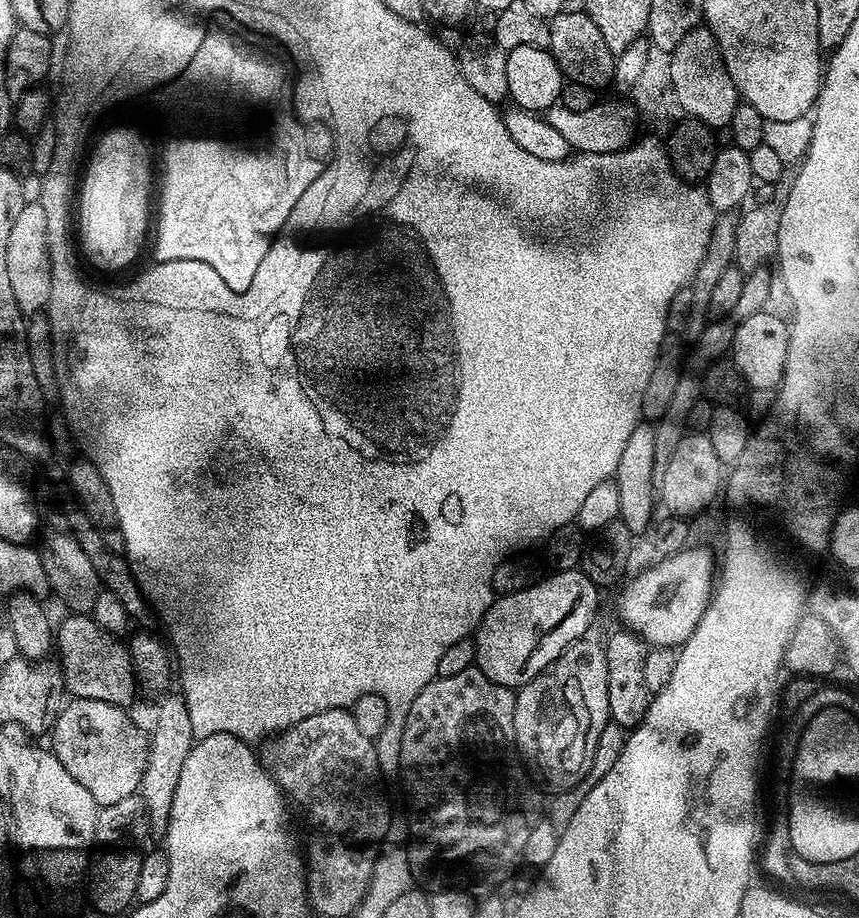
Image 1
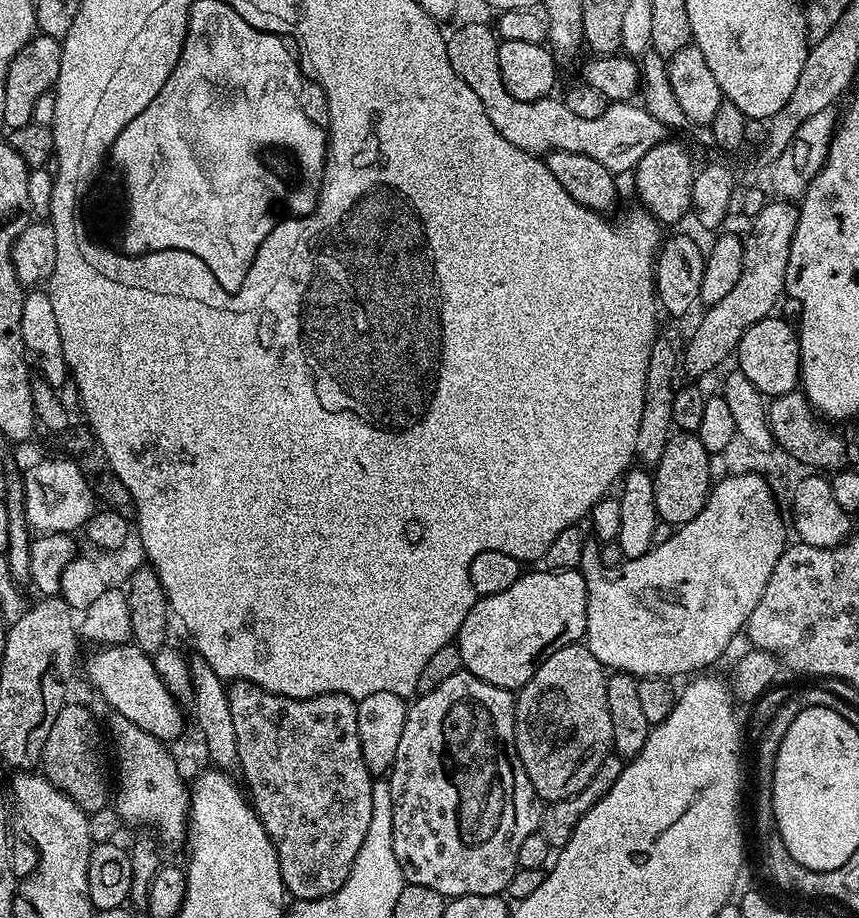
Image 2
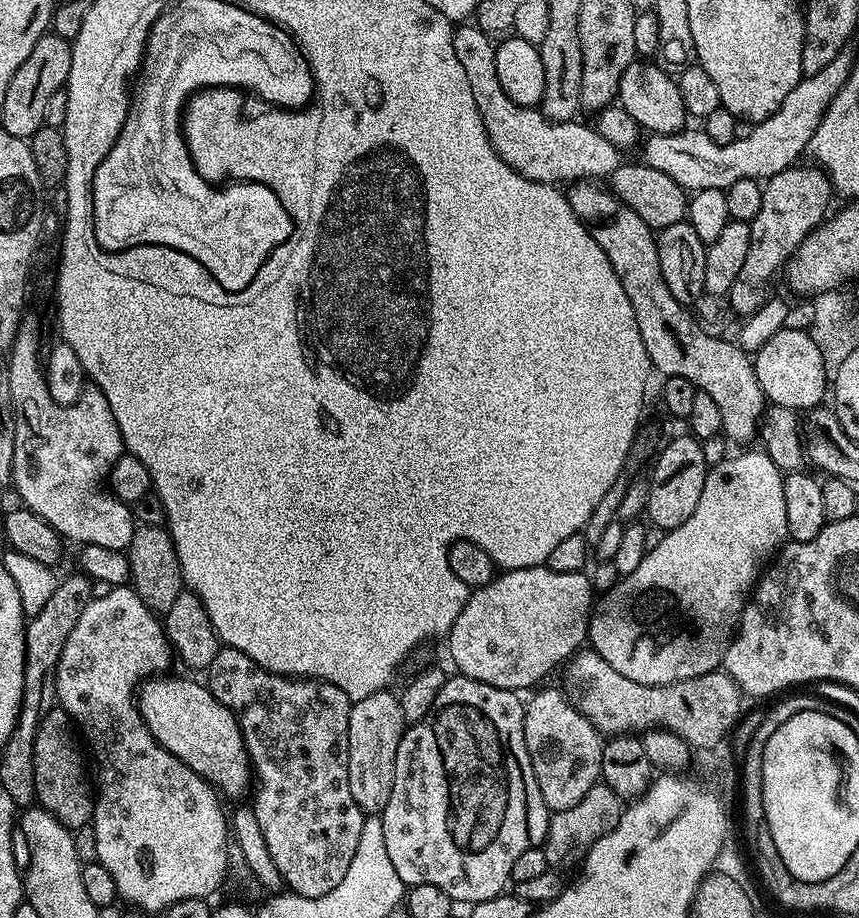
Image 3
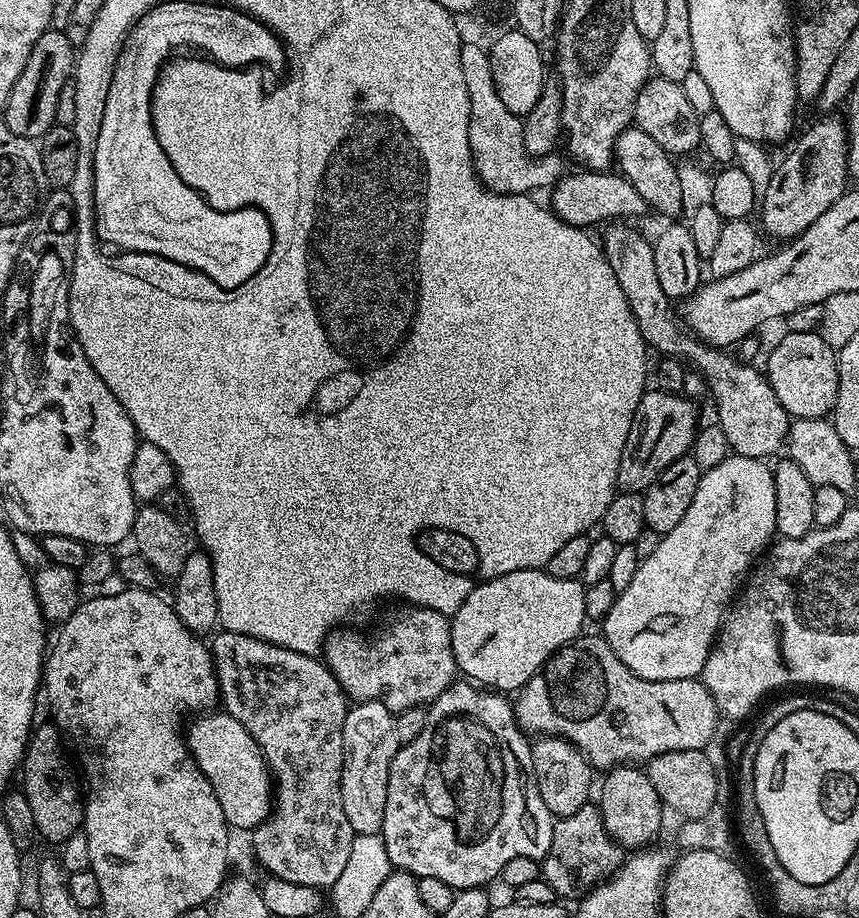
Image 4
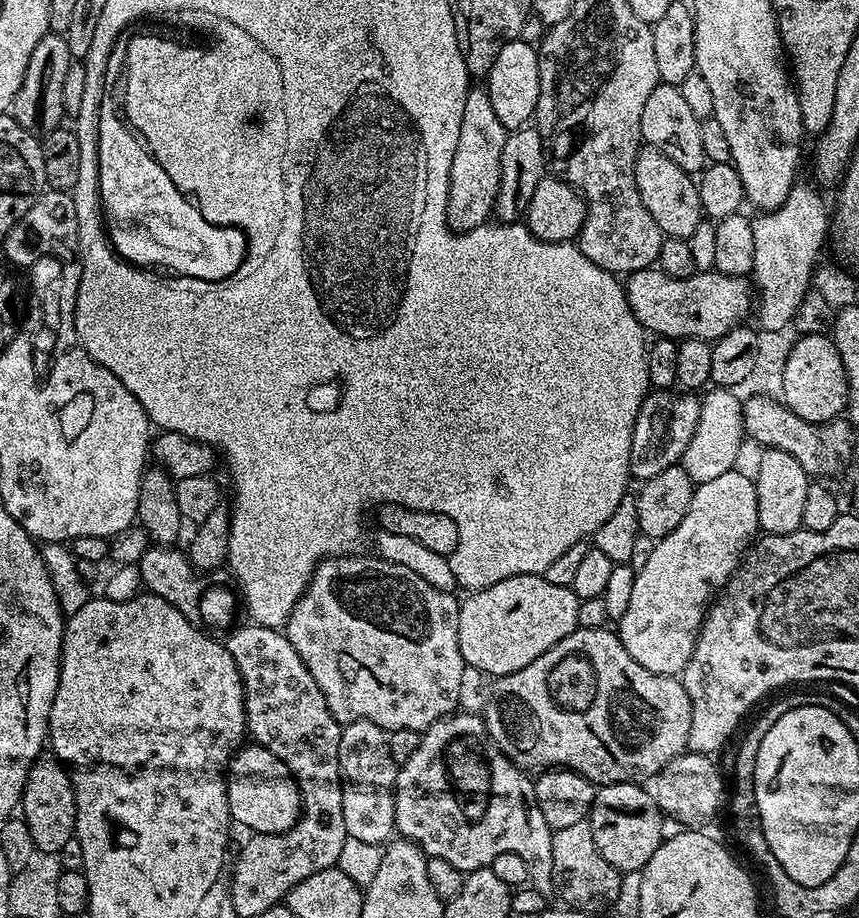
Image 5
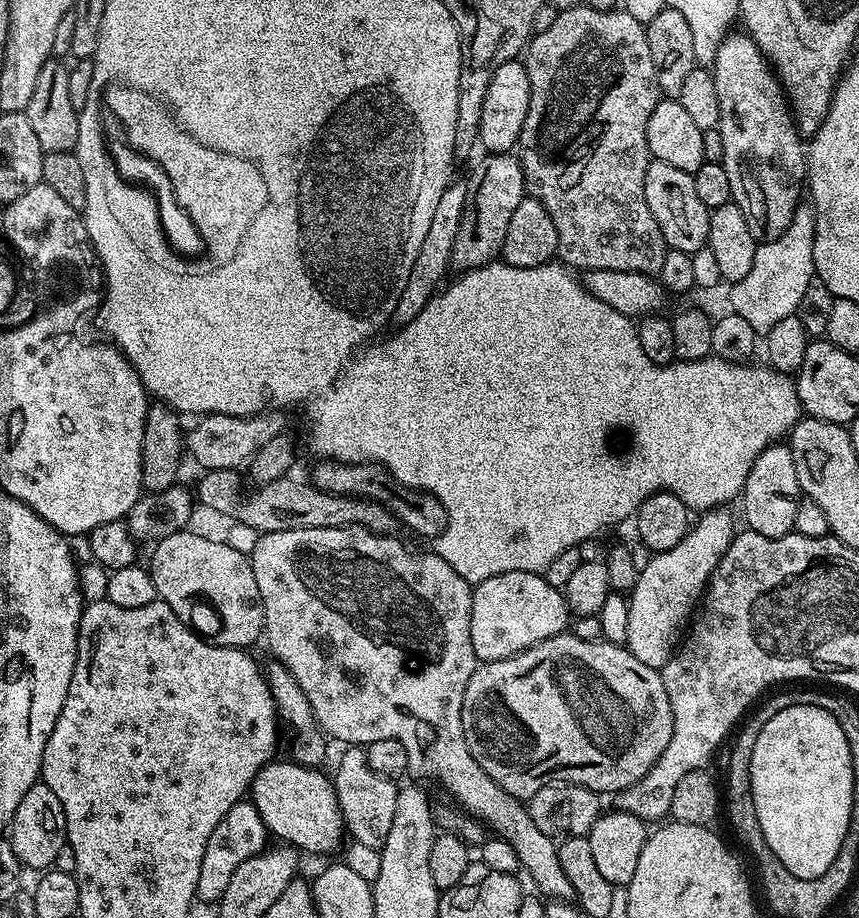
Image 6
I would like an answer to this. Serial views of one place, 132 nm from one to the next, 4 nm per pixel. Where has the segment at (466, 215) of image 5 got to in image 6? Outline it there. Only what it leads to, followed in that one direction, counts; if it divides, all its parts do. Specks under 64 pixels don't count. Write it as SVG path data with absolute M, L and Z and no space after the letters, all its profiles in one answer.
M456 182L449 183L438 199L438 206L434 206L434 218L430 218L430 230L426 230L426 238L422 238L422 250L418 258L414 258L414 266L408 271L408 284L402 290L396 303L394 320L397 320L397 325L408 324L426 307L428 301L437 295L441 287L440 279L450 270L451 250L454 249L454 240L458 236L458 230L466 219L466 209L469 204L470 188L464 184L456 184Z

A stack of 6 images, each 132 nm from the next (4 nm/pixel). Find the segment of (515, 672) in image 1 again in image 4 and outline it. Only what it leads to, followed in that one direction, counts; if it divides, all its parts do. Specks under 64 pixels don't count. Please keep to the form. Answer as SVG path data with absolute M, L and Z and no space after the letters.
M534 567L530 570L514 570L505 576L491 577L487 582L480 582L472 593L465 595L460 602L460 608L456 611L456 615L451 617L452 622L452 652L456 655L456 666L461 673L464 672L469 681L479 682L481 685L487 686L492 690L504 690L500 688L512 688L516 690L521 687L523 681L527 680L529 675L537 671L538 666L543 665L547 657L553 655L554 650L564 648L569 642L576 639L580 628L586 624L584 615L584 589L585 585L580 582L569 582L566 578L554 578L545 574L541 569Z

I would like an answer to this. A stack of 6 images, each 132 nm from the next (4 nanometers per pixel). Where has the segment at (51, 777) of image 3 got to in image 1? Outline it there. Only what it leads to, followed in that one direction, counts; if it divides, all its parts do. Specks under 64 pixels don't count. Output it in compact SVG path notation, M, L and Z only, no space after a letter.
M72 698L50 724L52 753L99 807L136 796L148 761L149 733L144 732L118 704L94 698Z

